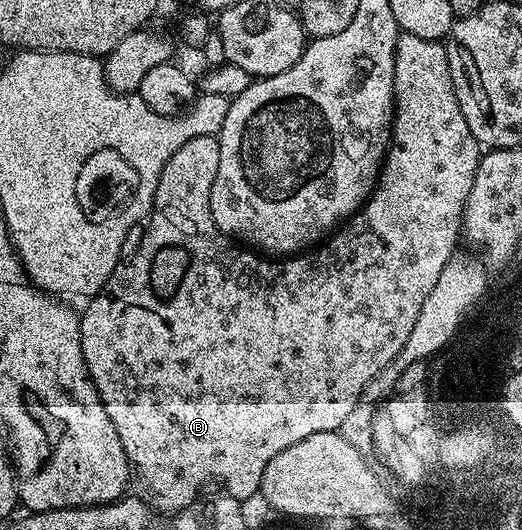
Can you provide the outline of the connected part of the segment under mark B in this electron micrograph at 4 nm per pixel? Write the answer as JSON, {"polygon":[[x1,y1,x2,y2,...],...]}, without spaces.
{"polygon":[[405,32,400,35,395,51,393,143,388,147,383,166,379,170,375,191,371,193,367,203,330,239,320,243,312,251,316,251,312,256,295,254,272,262,266,255,240,246,215,225,209,206,213,178,217,178,217,162,221,162,219,141,215,136,189,138,189,142,185,142,185,146,181,146,181,150,177,150,177,154,173,154,169,162,165,162,161,178,157,182,155,202,142,229,143,237,140,238,135,253,131,257,128,255,113,270,100,292,86,301,84,308,87,309,79,316,81,350,87,372,95,383,100,402,105,406,105,414,109,414,117,430,130,467,134,471,136,468,140,478,159,495,155,500,156,505,154,504,156,509,164,508,170,514,175,514,192,507,200,499,199,491,210,480,239,480,240,493,243,496,260,491,263,471,273,457,313,434,334,432,341,428,345,418,364,399,363,391,370,386,371,379,374,381,387,364,398,358,417,323,422,303,429,297,429,292,436,285,445,264,456,254,455,243,460,243,461,240,465,202,469,198,469,190,473,190,473,178,477,174,480,155,481,145,469,130,469,122,465,122,465,114,461,114,461,106,457,102,446,43,417,38,417,34]]}

